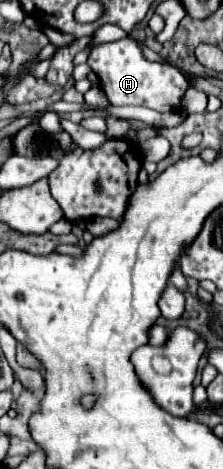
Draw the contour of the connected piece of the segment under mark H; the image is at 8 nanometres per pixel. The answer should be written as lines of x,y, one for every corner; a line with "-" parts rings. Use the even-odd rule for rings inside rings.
129,36
97,45
91,51
87,65
99,75
99,85
111,105
143,105
157,109
159,113
177,111
181,107
181,97
189,87
183,73
179,73
175,67
145,59
137,42

